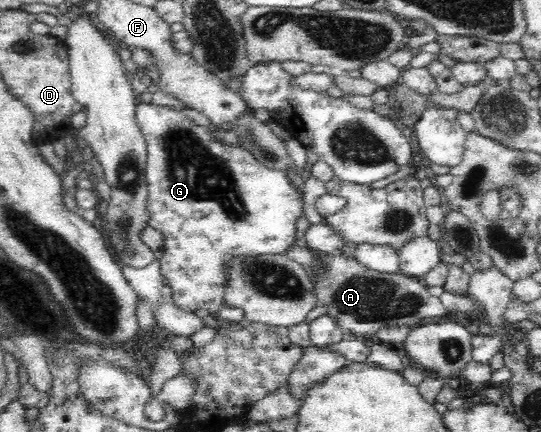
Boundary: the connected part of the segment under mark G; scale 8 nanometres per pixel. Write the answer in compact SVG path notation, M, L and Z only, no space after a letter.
M138 100L134 107L134 116L140 127L140 132L146 139L147 146L146 180L149 190L148 209L152 216L152 221L149 225L159 231L164 239L162 248L165 249L165 253L158 259L160 272L163 274L163 277L165 277L167 285L172 289L172 301L175 302L175 304L188 312L200 313L204 316L208 314L216 317L224 300L225 277L223 273L223 263L227 261L225 257L229 257L229 255L254 256L259 254L283 254L286 247L296 242L295 225L297 225L299 217L301 217L304 212L305 194L301 194L301 190L297 189L297 187L291 183L291 179L289 179L285 172L265 167L237 144L227 144L217 141L205 126L195 124L193 120L174 108L165 105L154 105L152 102L143 103Z

